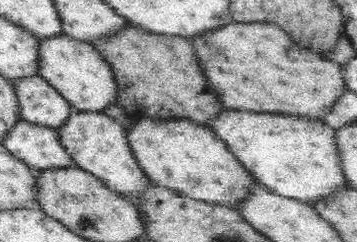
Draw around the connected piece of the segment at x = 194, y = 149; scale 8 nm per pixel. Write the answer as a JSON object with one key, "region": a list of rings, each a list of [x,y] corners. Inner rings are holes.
{"region":[[[140,119],[127,128],[134,155],[158,186],[174,188],[180,196],[227,207],[242,206],[259,182],[216,132],[190,119]]]}

